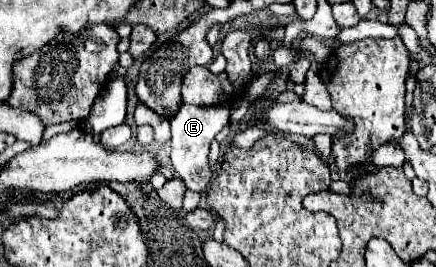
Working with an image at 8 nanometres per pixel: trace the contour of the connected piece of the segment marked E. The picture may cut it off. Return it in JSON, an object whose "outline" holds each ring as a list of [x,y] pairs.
{"outline":[[[181,104],[179,112],[171,118],[171,134],[173,134],[171,166],[189,190],[195,190],[195,192],[207,190],[213,176],[209,166],[209,144],[227,122],[229,122],[229,110],[221,110],[215,106],[189,106],[189,104]]]}

